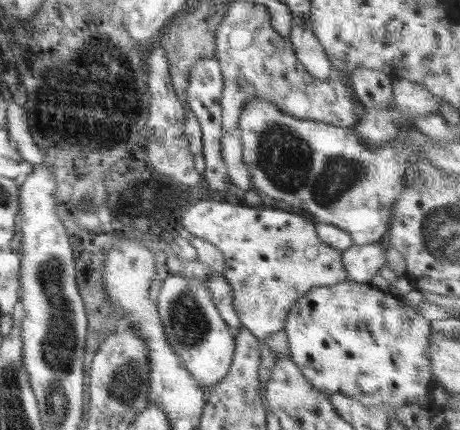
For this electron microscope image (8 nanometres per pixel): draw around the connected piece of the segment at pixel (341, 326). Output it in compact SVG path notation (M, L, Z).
M345 281L337 285L311 289L289 309L284 331L288 336L290 358L314 389L328 396L342 393L367 408L395 407L416 399L430 398L434 387L430 364L429 341L431 325L428 319L413 313L411 307L394 294L379 290L371 283Z

